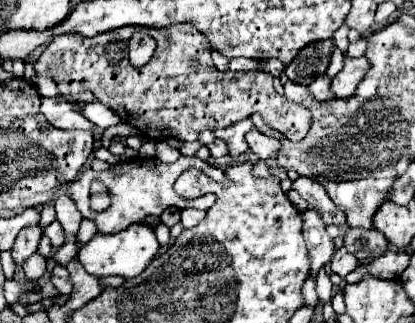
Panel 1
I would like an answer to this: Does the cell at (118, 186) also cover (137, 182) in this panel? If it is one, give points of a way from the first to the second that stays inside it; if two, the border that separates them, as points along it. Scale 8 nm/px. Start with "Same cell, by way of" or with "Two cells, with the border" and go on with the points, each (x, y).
Same cell, by way of (128, 189)

